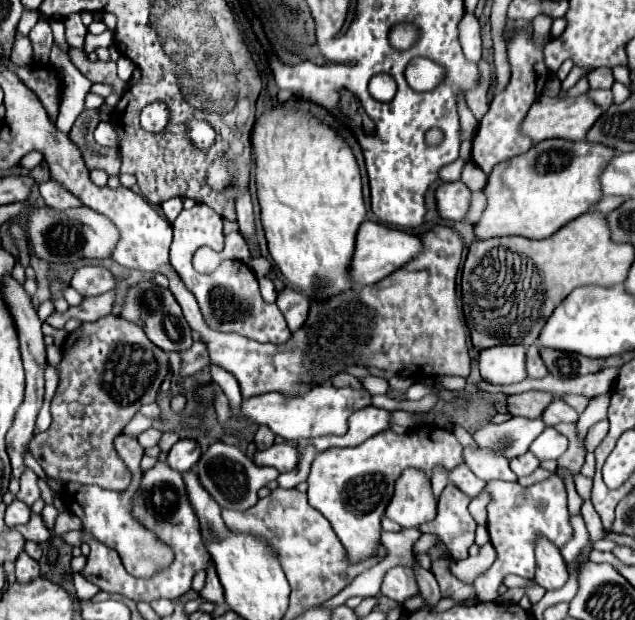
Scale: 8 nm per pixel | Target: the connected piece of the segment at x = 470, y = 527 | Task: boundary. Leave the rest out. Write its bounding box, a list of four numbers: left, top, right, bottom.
[419,483,477,559]

